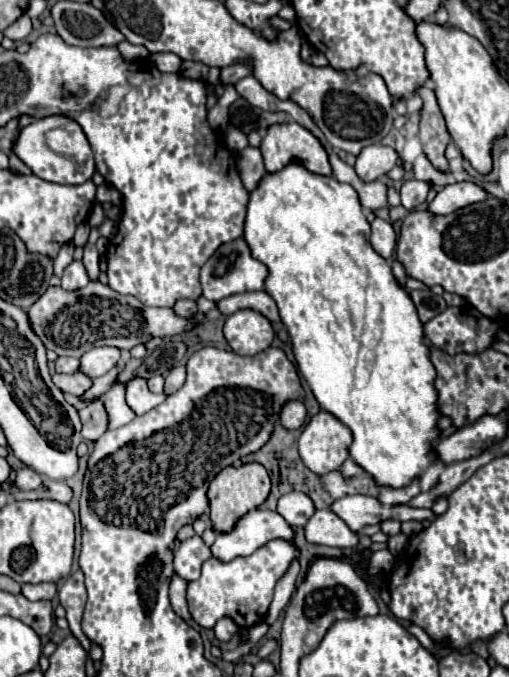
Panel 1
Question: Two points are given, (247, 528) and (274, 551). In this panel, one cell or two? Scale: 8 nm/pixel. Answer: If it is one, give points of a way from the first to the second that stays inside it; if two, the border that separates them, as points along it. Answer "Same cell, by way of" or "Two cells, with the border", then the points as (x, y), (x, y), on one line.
Two cells, with the border (227, 563), (238, 557), (255, 553), (256, 549), (260, 549), (262, 545), (268, 544), (268, 541), (279, 539), (288, 540), (290, 543), (293, 543)

